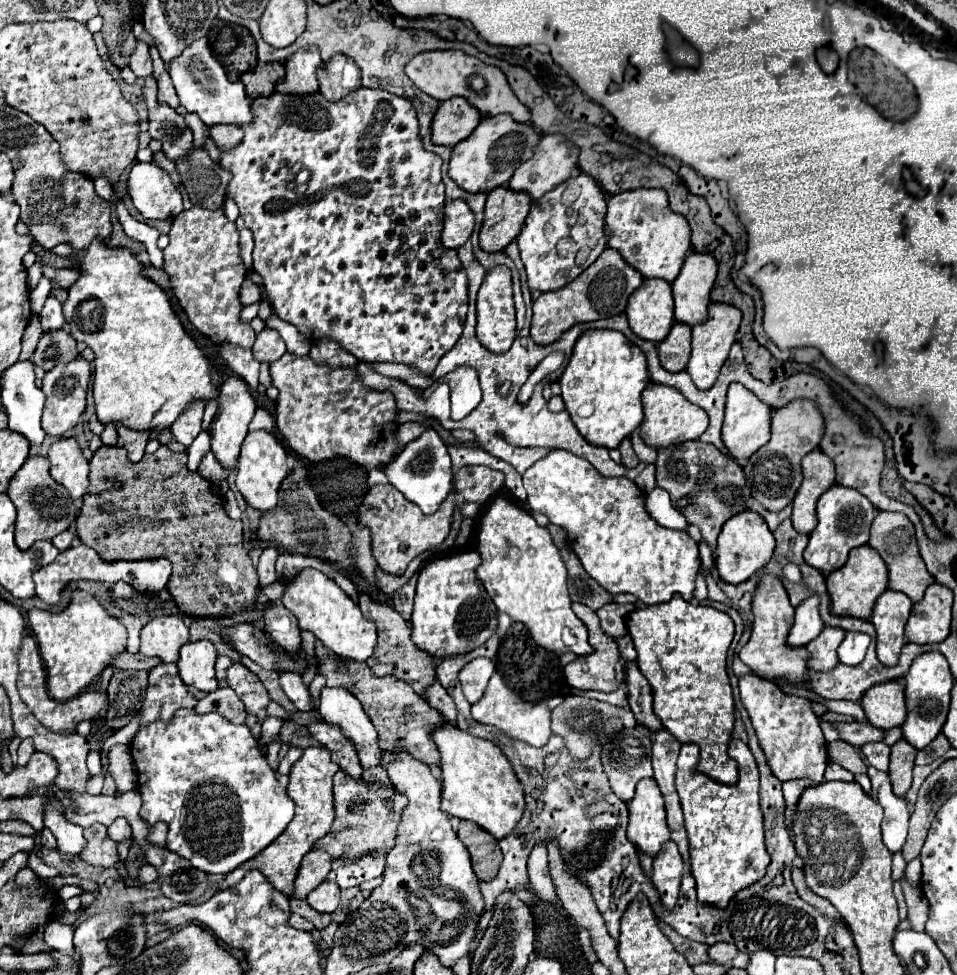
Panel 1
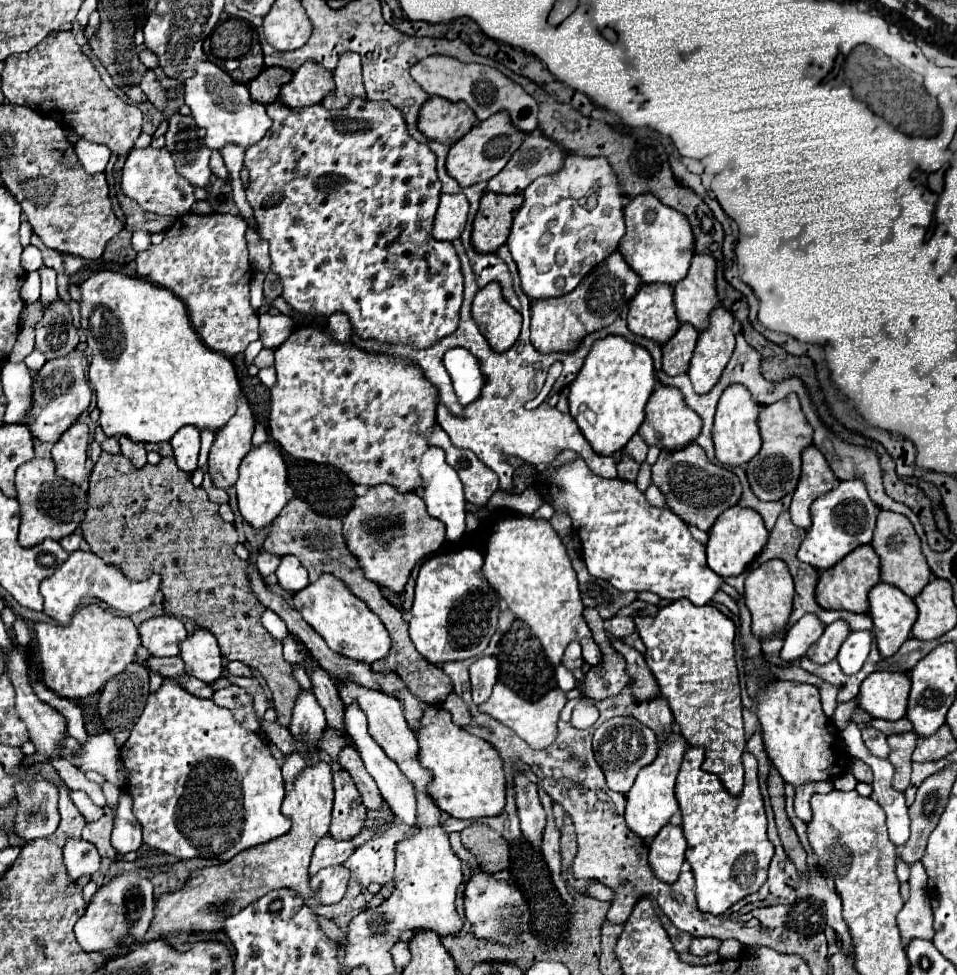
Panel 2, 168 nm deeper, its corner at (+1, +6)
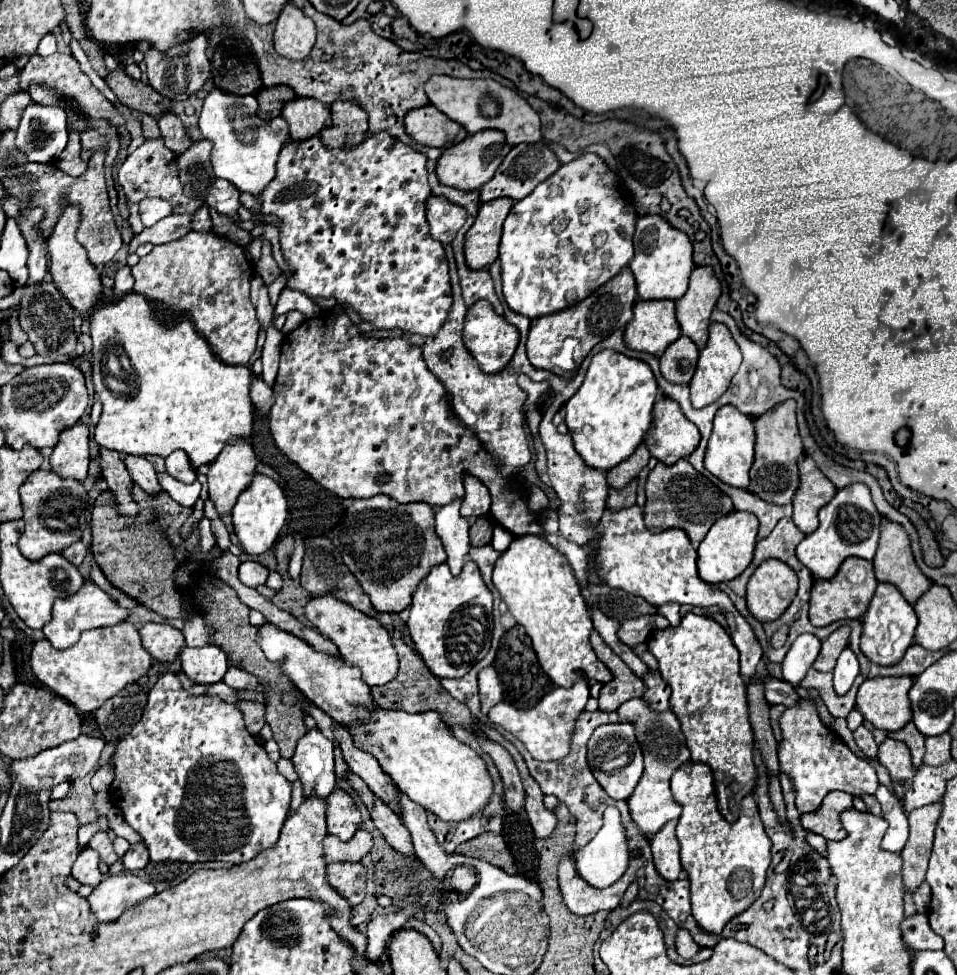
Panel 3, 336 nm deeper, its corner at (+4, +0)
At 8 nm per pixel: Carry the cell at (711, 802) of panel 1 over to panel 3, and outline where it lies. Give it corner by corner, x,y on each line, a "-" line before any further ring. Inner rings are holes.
687,762
679,766
671,778
671,790
683,806
677,840
681,842
681,864
691,882
693,918
705,932
721,934
729,920
759,898
771,862
771,842
763,830
753,796
743,800
741,818
735,824
729,824
719,814
713,773
706,764

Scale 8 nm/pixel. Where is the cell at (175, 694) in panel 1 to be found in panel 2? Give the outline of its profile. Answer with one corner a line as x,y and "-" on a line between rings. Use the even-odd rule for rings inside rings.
182,674
182,676
176,676
176,678
172,678
178,686
182,686
186,692
190,692
190,694
194,694
194,696
198,696
198,698
210,698
214,692
212,692
212,688
206,684
206,682
202,682
202,680
198,680
198,678
192,678
192,676
188,676
188,674

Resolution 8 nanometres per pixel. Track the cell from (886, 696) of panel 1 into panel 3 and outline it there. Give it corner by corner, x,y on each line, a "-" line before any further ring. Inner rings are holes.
869,678
859,686
857,710
867,722
885,732
901,730
911,722
909,690
913,678

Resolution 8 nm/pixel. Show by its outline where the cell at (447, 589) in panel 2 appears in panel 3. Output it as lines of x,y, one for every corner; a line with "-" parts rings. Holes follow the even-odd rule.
467,562
463,576
453,576
447,564
435,566
417,586
407,628
415,650
437,678
463,678
475,662
485,658
493,634
493,596
475,562

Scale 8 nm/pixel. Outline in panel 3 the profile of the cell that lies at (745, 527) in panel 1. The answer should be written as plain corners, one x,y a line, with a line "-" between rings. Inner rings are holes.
731,512
711,526
705,540
697,548
697,572
707,584
729,582
737,578
753,560
753,548
757,542
759,522
749,512

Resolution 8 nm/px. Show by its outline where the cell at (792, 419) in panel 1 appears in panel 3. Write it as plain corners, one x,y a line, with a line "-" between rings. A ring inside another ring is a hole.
785,400
777,404
773,410
755,418
755,434
757,444
755,444
755,462
751,468
749,492
765,502
789,504
799,486
797,460
803,454
801,436
795,422
795,400

